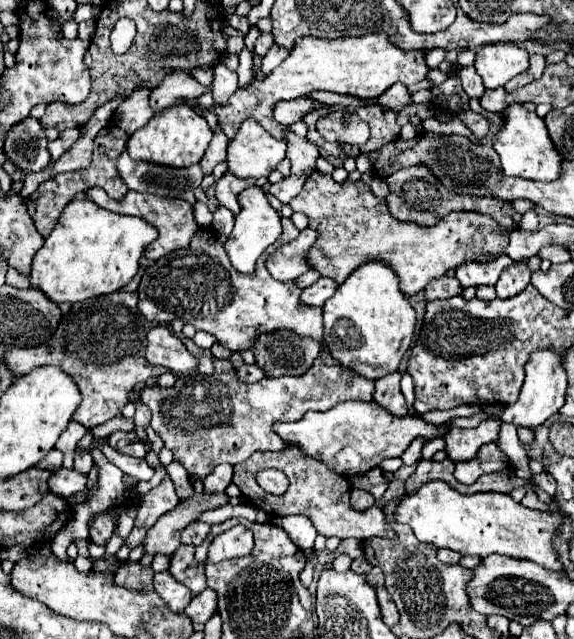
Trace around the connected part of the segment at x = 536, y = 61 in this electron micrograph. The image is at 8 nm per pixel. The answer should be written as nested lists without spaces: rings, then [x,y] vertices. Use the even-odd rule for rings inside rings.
[[[533,55],[533,57],[531,57],[531,67],[529,67],[525,73],[521,73],[519,77],[513,77],[513,79],[505,85],[505,89],[507,89],[507,91],[513,91],[513,89],[517,89],[517,87],[527,85],[529,81],[539,79],[539,77],[543,75],[545,67],[547,67],[547,59],[545,59],[545,55]]]

